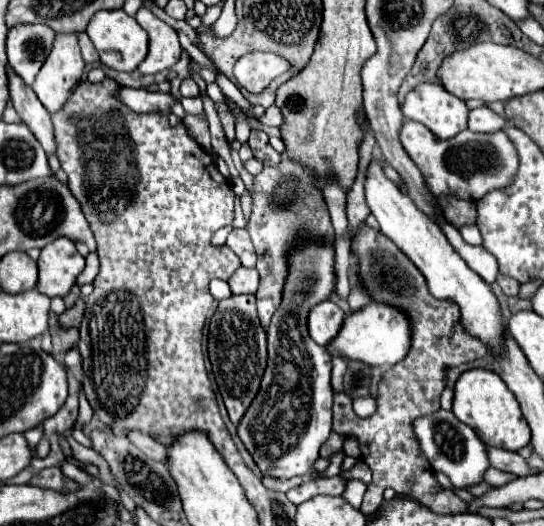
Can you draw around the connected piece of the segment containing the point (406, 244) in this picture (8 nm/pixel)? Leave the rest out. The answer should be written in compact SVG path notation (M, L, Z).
M371 158L367 166L365 196L367 196L367 206L371 214L377 218L381 232L385 232L385 236L389 236L409 256L409 260L413 260L413 264L425 274L431 294L441 300L447 298L457 302L461 308L465 330L481 338L491 350L497 348L503 342L505 324L495 294L485 284L485 280L463 262L463 258L455 252L455 248L441 232L439 224L433 222L427 214L423 214L409 198L409 194L385 176L381 158Z

